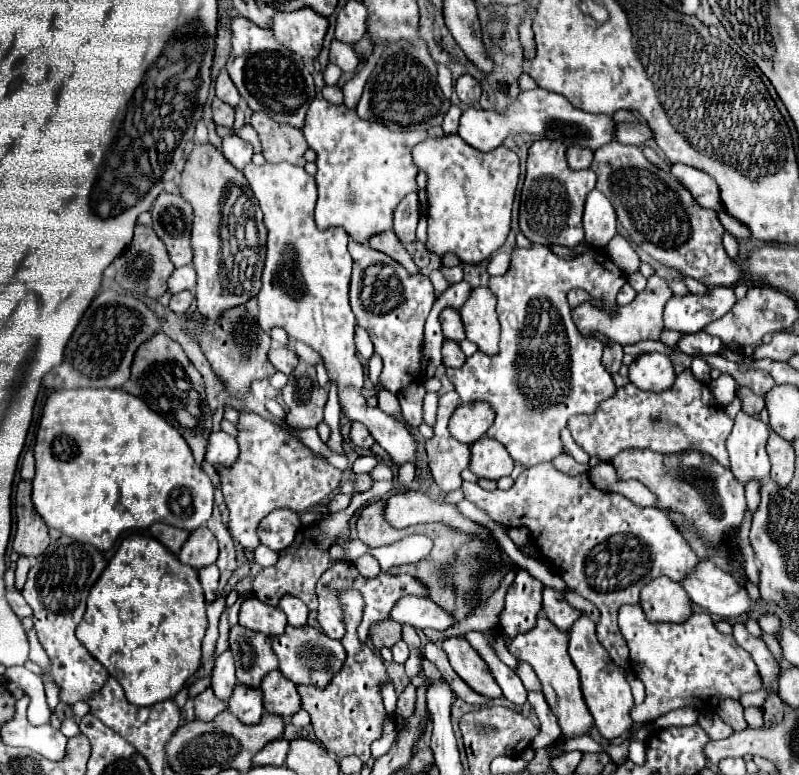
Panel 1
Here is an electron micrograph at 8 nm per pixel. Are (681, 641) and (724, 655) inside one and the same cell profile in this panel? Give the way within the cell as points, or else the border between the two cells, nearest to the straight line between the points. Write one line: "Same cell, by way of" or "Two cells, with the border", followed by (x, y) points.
Same cell, by way of (705, 649), (711, 654)

